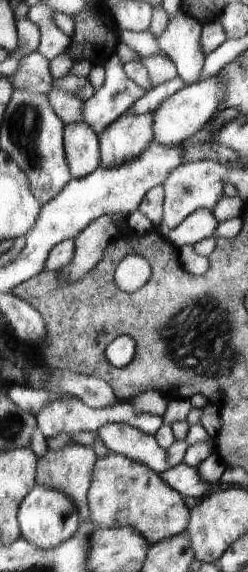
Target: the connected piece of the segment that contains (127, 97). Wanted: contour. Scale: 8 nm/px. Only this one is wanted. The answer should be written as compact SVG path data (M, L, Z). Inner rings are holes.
M113 53L104 64L105 82L93 96L83 104L83 122L93 128L97 138L111 122L133 106L145 93L124 71L123 64Z

